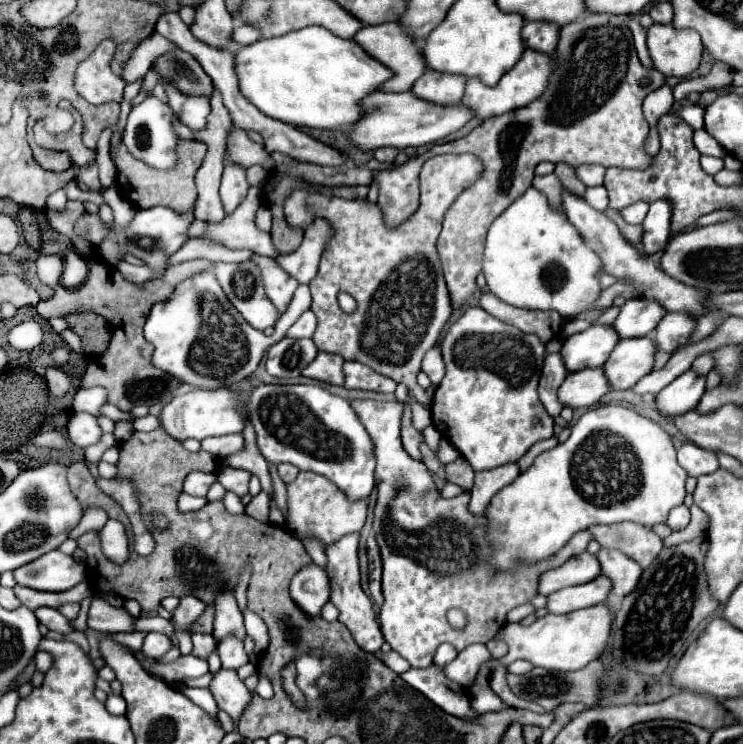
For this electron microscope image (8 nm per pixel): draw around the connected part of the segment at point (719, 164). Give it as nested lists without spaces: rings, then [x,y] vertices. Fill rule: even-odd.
[[[702,157],[700,159],[700,163],[702,163],[702,169],[708,173],[708,175],[714,175],[714,173],[718,173],[722,167],[724,167],[724,161],[720,159],[720,157]]]

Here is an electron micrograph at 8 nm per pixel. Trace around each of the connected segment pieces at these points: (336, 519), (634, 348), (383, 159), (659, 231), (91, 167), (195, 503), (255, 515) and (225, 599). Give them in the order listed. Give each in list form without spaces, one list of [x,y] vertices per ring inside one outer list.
[[[300,471],[294,483],[286,485],[288,501],[286,501],[286,527],[290,533],[298,539],[318,539],[322,547],[328,547],[342,539],[344,535],[358,533],[364,527],[366,521],[366,507],[368,501],[358,501],[350,503],[344,499],[342,491],[334,487],[334,483],[326,481],[322,475],[310,473],[310,471]]]
[[[634,337],[620,341],[604,363],[604,375],[612,389],[630,389],[646,373],[650,373],[654,363],[654,343],[650,337]]]
[[[384,147],[384,149],[374,151],[374,159],[378,159],[380,163],[394,163],[396,155],[398,155],[398,149],[392,149],[392,147]]]
[[[664,199],[650,205],[650,211],[642,221],[642,245],[646,255],[654,255],[666,247],[670,237],[670,209],[670,203]]]
[[[92,161],[92,163],[84,165],[84,167],[80,167],[80,165],[72,165],[72,169],[78,171],[78,173],[76,173],[76,181],[88,185],[90,191],[100,189],[100,181],[98,181],[98,163],[96,163],[96,161]]]
[[[180,493],[180,497],[178,497],[178,509],[182,513],[196,511],[196,509],[200,509],[204,505],[206,505],[206,497],[192,497],[192,495],[186,495],[186,493]]]
[[[262,491],[262,493],[258,493],[256,497],[252,497],[252,501],[246,505],[246,509],[244,509],[244,513],[248,515],[248,517],[252,517],[252,519],[258,519],[258,521],[264,521],[264,523],[268,523],[268,495]]]
[[[224,591],[218,595],[214,601],[216,607],[216,621],[214,621],[214,637],[222,641],[224,637],[234,635],[236,639],[244,641],[246,639],[246,627],[244,627],[244,617],[236,605],[236,599],[230,591]]]

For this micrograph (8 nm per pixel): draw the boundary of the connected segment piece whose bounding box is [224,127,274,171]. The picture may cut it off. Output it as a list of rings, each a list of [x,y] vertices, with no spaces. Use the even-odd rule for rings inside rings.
[[[230,129],[228,137],[226,137],[226,153],[224,153],[224,165],[234,163],[238,167],[252,167],[256,163],[260,163],[266,171],[274,169],[274,161],[270,155],[266,155],[264,147],[250,141],[244,129]]]

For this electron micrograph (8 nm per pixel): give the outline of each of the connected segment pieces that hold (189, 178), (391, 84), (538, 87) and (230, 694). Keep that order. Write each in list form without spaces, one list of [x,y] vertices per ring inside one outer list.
[[[178,141],[178,165],[166,171],[152,169],[150,165],[134,159],[128,151],[122,153],[122,163],[116,163],[118,175],[116,175],[116,185],[122,189],[120,193],[134,203],[140,209],[150,209],[156,205],[172,207],[176,213],[186,213],[186,199],[196,199],[196,187],[194,187],[194,173],[202,165],[202,159],[206,155],[206,145],[200,141]]]
[[[396,21],[374,25],[374,27],[362,27],[352,39],[366,53],[370,53],[370,57],[378,59],[380,63],[384,63],[392,71],[392,77],[388,81],[384,81],[382,87],[380,87],[380,91],[384,91],[384,93],[404,93],[404,91],[410,91],[410,87],[414,85],[414,81],[426,71],[424,59],[420,55],[420,45],[422,43],[412,41],[408,35],[404,35],[402,27]]]
[[[526,49],[524,55],[520,57],[520,61],[498,81],[496,87],[484,87],[482,83],[478,83],[478,79],[468,79],[462,103],[478,119],[488,119],[492,115],[502,115],[506,111],[514,111],[518,107],[524,107],[526,103],[534,101],[542,93],[542,87],[546,87],[548,75],[550,75],[550,55],[542,55],[542,53]]]
[[[220,669],[212,679],[210,691],[212,691],[218,707],[232,717],[234,725],[238,725],[244,709],[252,701],[252,691],[238,679],[236,671]]]

